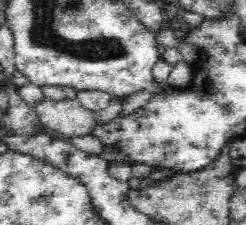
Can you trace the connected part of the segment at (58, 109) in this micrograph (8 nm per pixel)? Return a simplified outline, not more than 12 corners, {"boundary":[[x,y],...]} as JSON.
{"boundary":[[44,98],[33,107],[60,137],[88,135],[95,113],[77,98]]}

